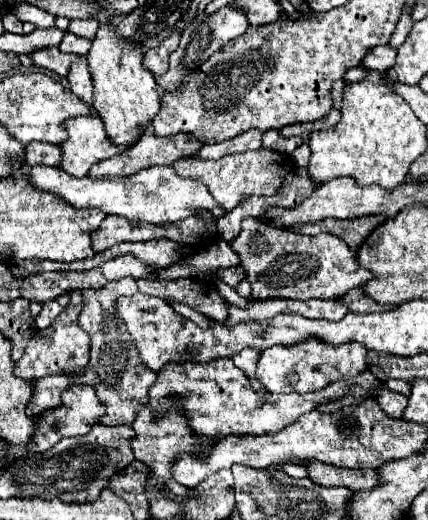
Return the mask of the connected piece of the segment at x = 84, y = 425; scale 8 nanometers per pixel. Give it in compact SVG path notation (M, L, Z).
M74 386L70 390L66 390L62 394L62 406L56 408L56 412L44 412L38 420L38 428L34 434L34 440L30 444L30 452L46 452L48 448L52 448L56 442L60 442L62 438L76 438L76 436L84 436L86 432L90 432L90 428L94 426L94 422L106 412L104 404L96 398L94 388L90 386Z

